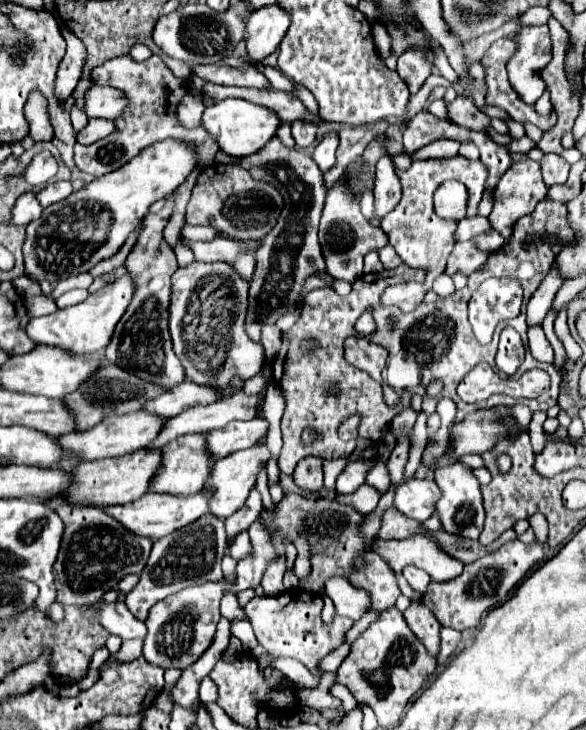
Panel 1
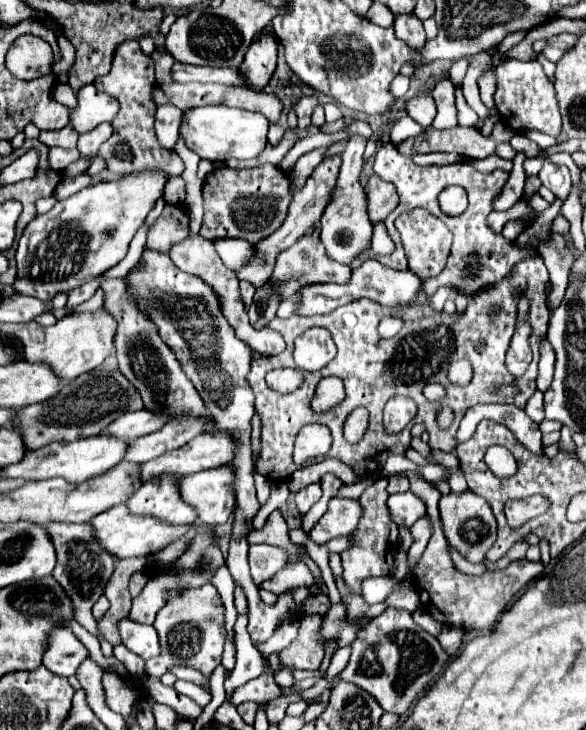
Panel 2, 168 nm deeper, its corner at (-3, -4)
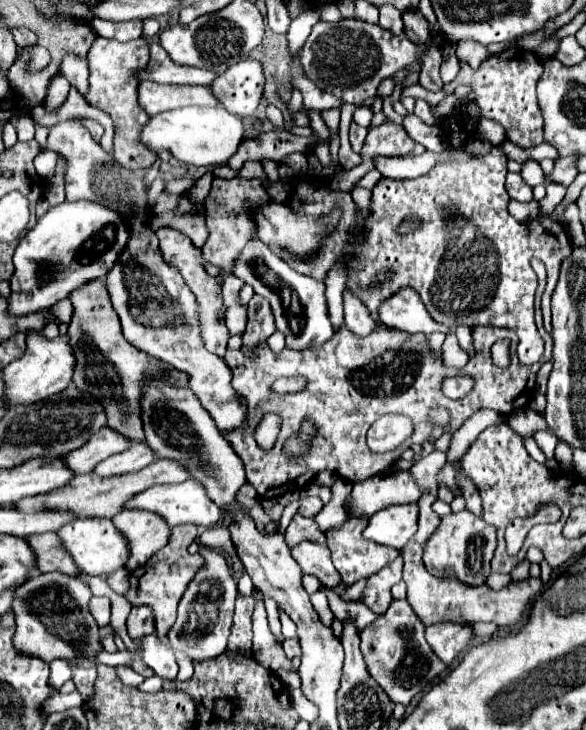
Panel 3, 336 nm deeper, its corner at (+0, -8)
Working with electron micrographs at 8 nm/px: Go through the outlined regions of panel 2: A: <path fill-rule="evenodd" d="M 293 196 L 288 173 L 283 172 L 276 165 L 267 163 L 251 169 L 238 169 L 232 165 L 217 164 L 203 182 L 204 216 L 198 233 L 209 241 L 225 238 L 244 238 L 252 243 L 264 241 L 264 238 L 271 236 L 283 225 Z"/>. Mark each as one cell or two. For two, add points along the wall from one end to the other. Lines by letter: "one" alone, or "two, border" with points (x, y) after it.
A: one

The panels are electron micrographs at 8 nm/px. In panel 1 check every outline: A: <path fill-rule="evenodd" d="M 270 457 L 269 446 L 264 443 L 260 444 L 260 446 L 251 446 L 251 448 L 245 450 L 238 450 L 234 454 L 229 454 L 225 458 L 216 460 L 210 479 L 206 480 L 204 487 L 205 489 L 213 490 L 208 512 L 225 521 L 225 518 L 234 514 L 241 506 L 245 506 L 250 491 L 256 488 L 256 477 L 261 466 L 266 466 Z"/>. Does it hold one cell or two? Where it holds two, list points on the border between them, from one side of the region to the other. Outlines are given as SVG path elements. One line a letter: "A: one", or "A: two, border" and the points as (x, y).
A: one

